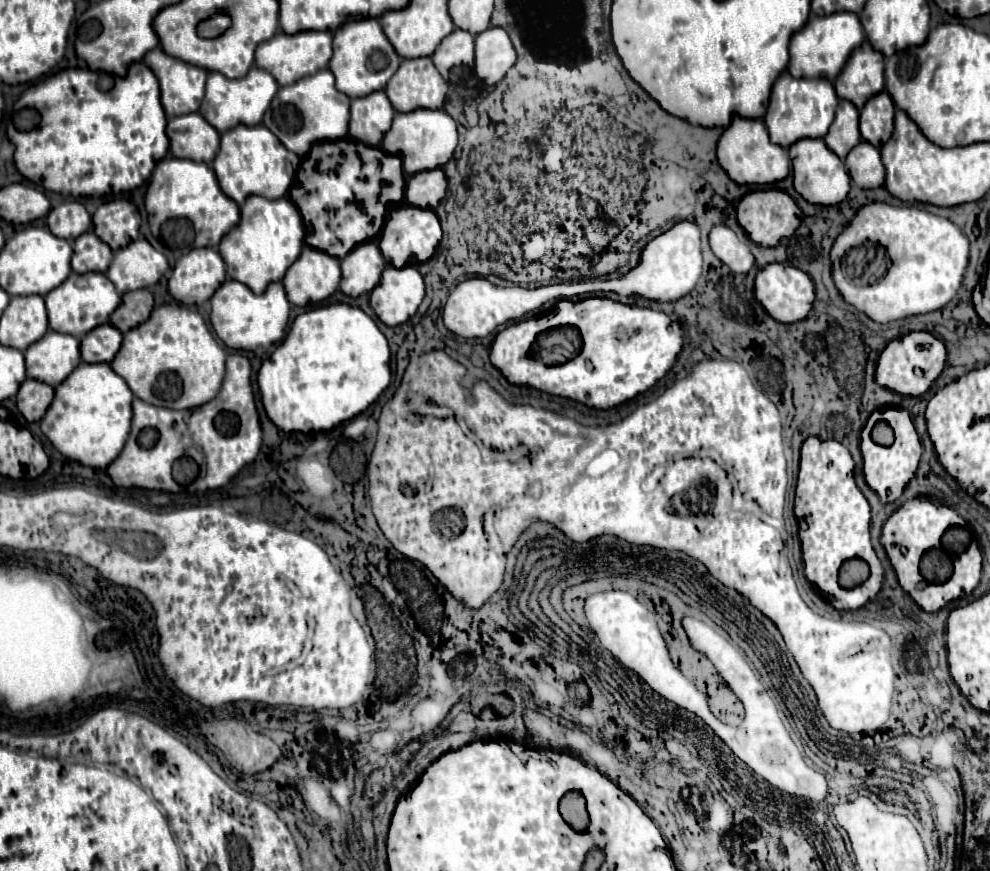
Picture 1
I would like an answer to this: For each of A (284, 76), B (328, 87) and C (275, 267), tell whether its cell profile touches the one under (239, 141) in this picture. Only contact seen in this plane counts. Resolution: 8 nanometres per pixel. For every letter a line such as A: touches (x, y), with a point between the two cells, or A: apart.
A: apart
B: touches (280, 142)
C: touches (263, 196)

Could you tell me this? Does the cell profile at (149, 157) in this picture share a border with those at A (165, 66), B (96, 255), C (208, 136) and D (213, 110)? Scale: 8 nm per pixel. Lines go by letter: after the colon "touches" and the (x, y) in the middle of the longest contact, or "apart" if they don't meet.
A: touches (159, 87)
B: apart
C: touches (167, 137)
D: apart

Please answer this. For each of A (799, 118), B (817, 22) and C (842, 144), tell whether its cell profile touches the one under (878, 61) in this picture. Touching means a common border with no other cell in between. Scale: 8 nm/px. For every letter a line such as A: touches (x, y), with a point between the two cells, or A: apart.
A: touches (835, 91)
B: touches (847, 61)
C: touches (851, 102)

